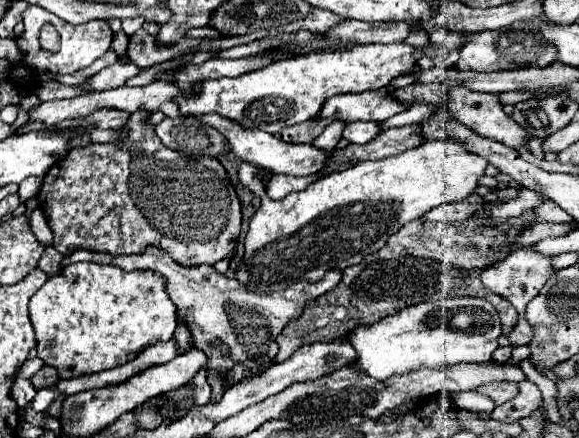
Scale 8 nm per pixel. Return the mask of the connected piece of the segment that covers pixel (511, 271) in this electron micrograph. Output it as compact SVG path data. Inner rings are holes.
M524 247L524 249L516 249L514 253L510 253L504 261L498 261L494 263L492 267L486 267L482 273L480 273L480 281L486 289L494 291L496 295L500 295L502 299L510 301L514 305L514 309L518 311L520 315L520 321L518 325L512 329L512 339L508 339L512 345L526 345L532 337L532 327L526 323L524 319L524 309L528 305L528 301L538 295L540 287L546 283L546 279L554 273L552 269L552 263L550 263L550 257L544 257L540 253L536 253L532 247ZM524 325L526 325L526 331L524 331ZM520 337L526 337L526 339L520 339Z

